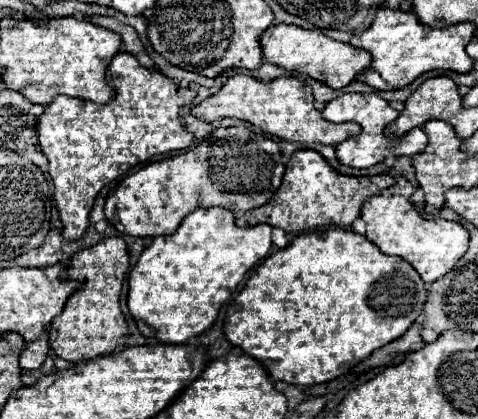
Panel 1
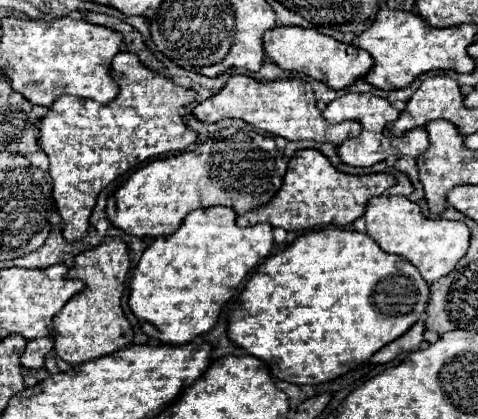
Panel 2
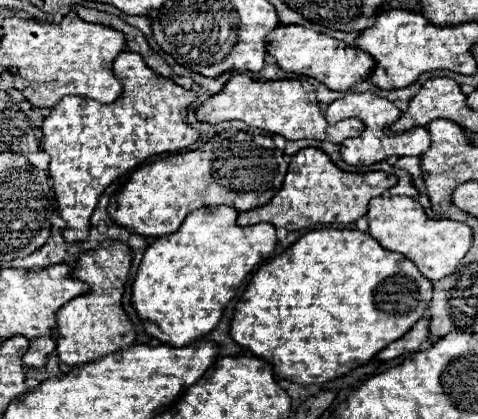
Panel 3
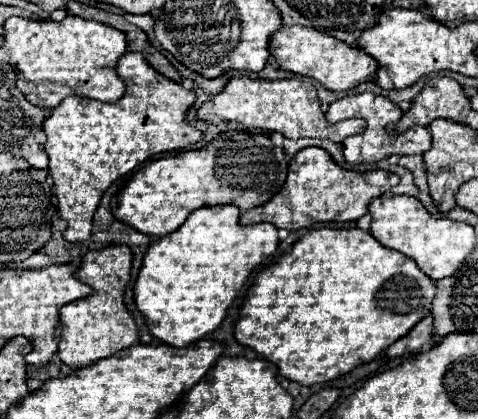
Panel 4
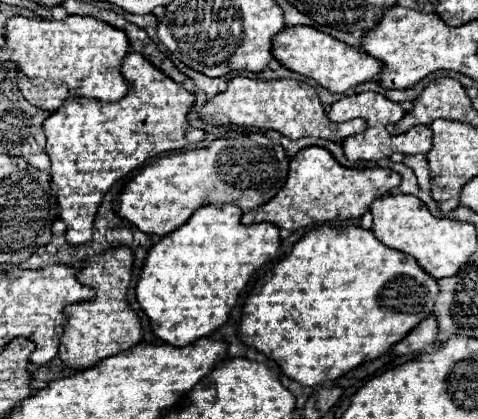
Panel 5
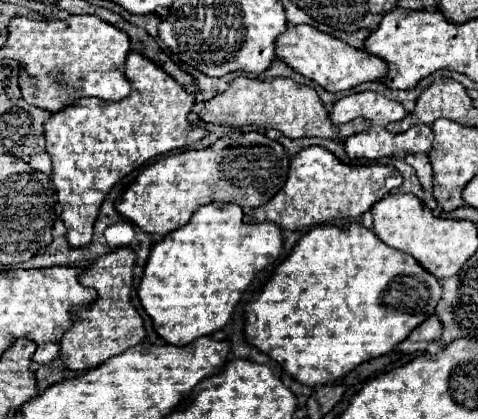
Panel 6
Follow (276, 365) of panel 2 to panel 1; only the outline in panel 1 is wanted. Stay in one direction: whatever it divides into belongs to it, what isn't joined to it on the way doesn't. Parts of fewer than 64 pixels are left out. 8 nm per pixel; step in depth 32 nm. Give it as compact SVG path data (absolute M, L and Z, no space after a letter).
M322 228L322 230L312 230L312 232L306 232L306 234L296 236L286 248L270 254L256 268L256 272L246 282L244 290L236 296L236 300L230 304L230 308L226 312L224 336L234 346L240 346L248 356L256 358L266 368L266 372L268 372L270 378L282 380L282 382L288 382L288 384L294 384L294 386L312 386L312 384L328 382L328 380L334 380L334 378L346 374L352 366L356 366L358 362L362 362L364 358L368 358L376 348L382 348L388 342L400 338L416 322L416 318L422 314L424 300L426 300L426 290L424 290L424 282L422 282L420 274L410 264L406 264L402 258L382 254L366 236L360 236L360 234L352 232L352 230Z

